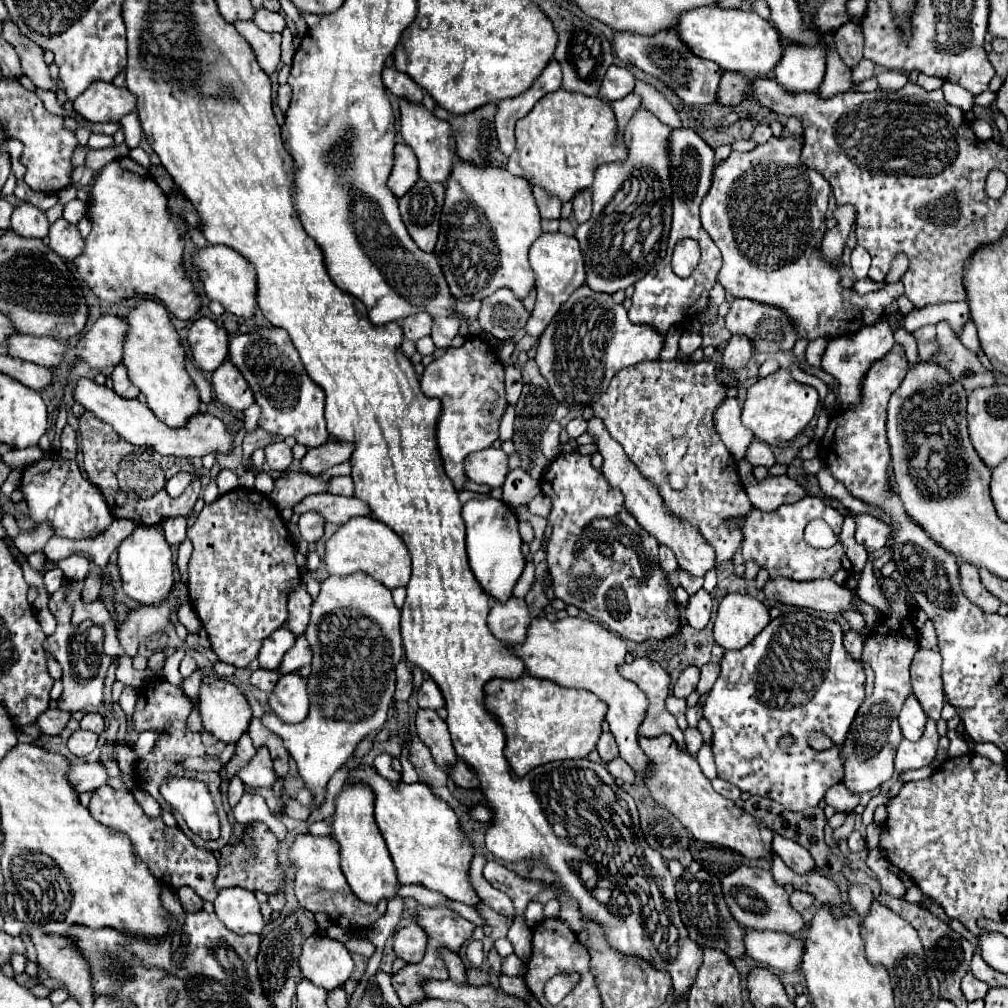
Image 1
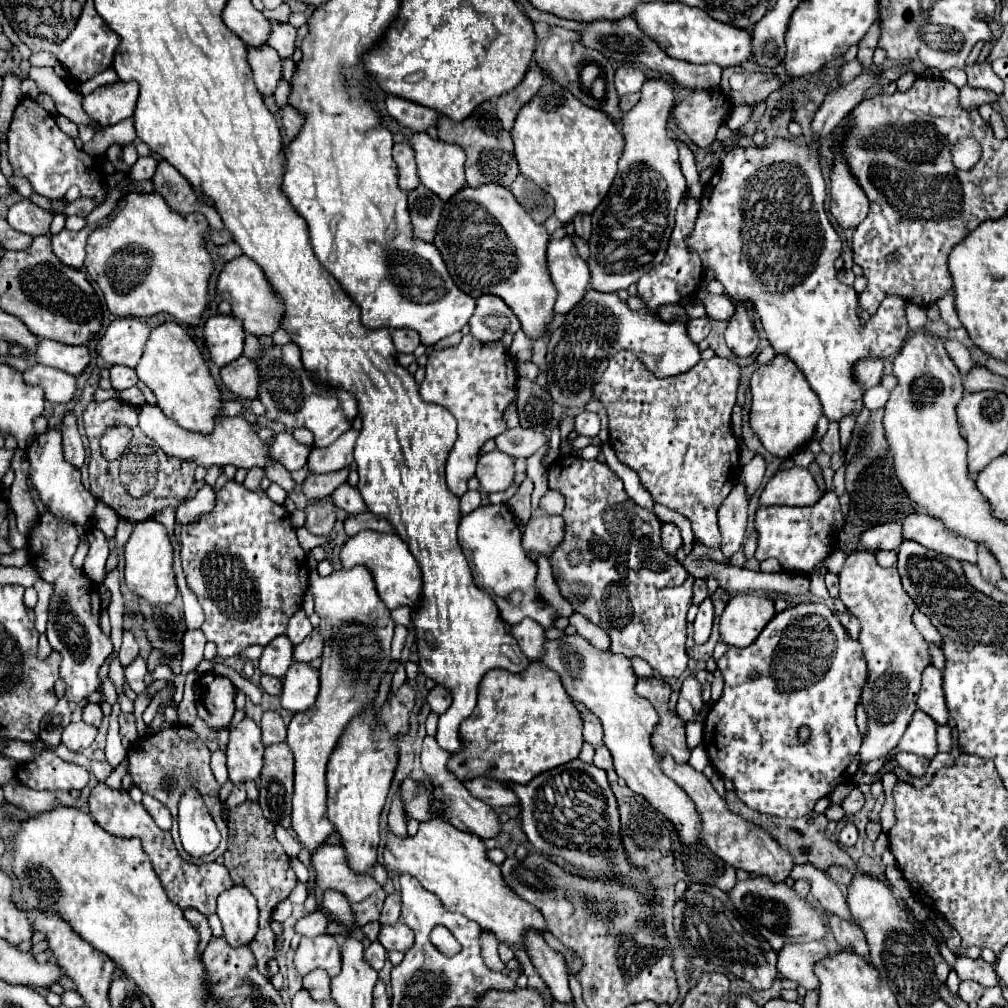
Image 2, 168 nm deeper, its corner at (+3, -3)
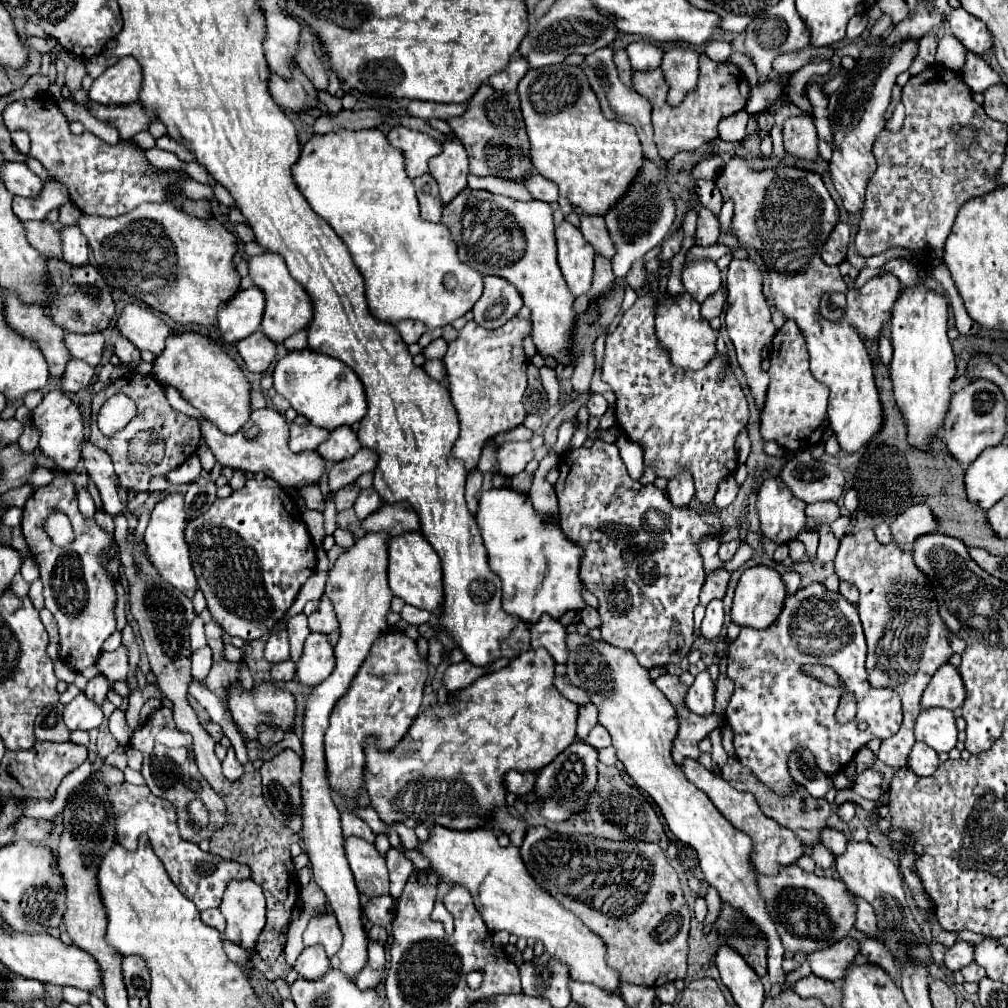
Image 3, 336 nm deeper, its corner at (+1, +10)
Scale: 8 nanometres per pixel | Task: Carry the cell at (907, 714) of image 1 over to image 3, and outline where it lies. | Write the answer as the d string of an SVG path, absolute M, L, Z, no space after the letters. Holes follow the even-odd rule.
M927 709L927 711L923 711L915 721L915 739L927 743L937 753L943 753L943 751L949 753L957 743L957 725L955 725L953 711L949 711L949 709Z

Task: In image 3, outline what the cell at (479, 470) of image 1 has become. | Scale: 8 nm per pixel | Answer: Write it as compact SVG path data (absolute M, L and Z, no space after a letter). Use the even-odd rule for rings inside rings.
M529 441L505 443L497 451L497 459L499 459L499 473L513 477L513 475L525 471L527 463L533 459L533 447Z

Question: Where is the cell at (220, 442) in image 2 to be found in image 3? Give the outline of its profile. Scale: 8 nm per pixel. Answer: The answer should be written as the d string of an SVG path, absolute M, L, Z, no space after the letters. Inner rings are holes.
M273 407L253 411L245 429L251 429L251 427L259 427L259 437L253 441L245 439L245 431L237 431L235 435L225 435L213 423L201 421L201 433L207 439L209 449L213 451L215 459L221 465L229 465L233 469L243 469L243 471L251 471L251 473L263 471L267 477L277 479L277 483L281 483L281 487L293 487L293 489L317 485L321 481L321 477L325 473L325 459L319 455L319 451L293 453L289 449L289 423L285 421L283 413L275 411Z

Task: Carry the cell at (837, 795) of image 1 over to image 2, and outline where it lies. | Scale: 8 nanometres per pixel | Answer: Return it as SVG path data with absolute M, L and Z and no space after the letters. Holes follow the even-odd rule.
M853 788L853 790L851 790L851 794L843 800L841 808L843 808L843 812L845 812L847 816L851 816L851 814L855 814L855 812L859 812L859 810L863 808L863 802L865 802L863 792L861 792L859 788Z

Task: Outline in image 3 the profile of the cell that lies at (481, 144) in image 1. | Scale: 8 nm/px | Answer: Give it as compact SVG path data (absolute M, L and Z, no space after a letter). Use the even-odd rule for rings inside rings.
M485 83L469 101L469 109L461 117L453 117L447 123L465 147L469 155L469 171L473 175L493 175L517 183L531 175L533 163L529 159L529 137L521 117L517 91L501 93Z

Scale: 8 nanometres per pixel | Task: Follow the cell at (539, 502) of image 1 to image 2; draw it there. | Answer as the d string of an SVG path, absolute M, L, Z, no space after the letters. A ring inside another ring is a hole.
M549 490L549 492L541 498L539 508L543 508L545 514L561 514L561 512L563 512L563 496L561 496L559 492Z

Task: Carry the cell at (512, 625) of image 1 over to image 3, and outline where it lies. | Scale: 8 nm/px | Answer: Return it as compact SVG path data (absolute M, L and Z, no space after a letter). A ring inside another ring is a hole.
M543 615L539 623L531 627L531 647L545 647L555 663L567 663L567 643L565 643L567 631L565 627L557 621L551 619L549 615Z

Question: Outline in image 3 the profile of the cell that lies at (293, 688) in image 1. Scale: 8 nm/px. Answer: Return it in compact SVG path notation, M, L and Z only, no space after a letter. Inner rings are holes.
M311 633L303 657L297 661L297 679L303 685L319 685L333 671L333 645L327 635Z

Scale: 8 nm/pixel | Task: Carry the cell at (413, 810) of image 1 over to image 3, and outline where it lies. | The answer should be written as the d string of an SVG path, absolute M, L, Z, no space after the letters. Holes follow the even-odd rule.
M437 825L431 831L431 839L421 843L419 853L431 861L431 869L441 877L437 885L439 895L443 897L455 883L465 885L489 931L509 931L521 939L541 939L547 953L569 965L571 979L593 983L607 993L619 993L621 977L607 965L601 937L589 931L579 917L563 909L543 887L537 887L537 881L529 875L525 863L521 863L517 847L501 847L489 829L449 831Z

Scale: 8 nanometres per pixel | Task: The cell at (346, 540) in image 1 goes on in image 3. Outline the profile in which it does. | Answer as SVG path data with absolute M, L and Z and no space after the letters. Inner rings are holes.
M405 533L391 537L389 541L389 587L393 595L401 597L405 603L435 611L443 603L443 575L441 563L435 549L423 539L421 533Z

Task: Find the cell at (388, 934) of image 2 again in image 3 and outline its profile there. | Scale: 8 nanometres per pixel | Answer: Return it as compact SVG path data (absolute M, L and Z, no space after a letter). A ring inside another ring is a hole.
M373 897L367 903L361 903L361 913L375 925L387 927L393 921L393 899L391 897Z

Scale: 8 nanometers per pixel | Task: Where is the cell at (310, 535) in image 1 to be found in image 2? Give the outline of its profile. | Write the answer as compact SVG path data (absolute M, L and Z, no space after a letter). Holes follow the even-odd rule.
M317 500L305 508L305 528L315 536L327 536L335 524L335 506L327 500Z

